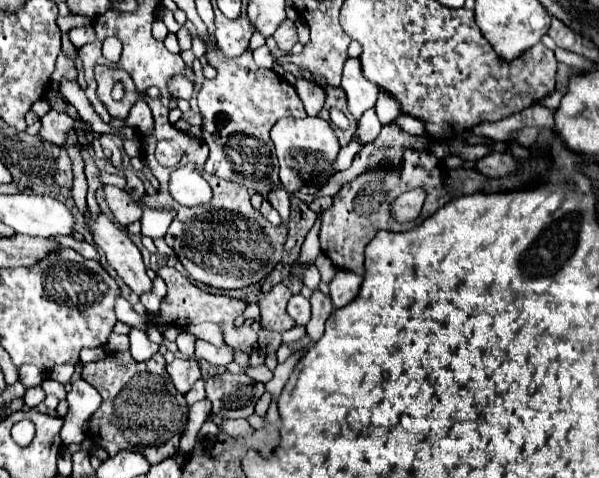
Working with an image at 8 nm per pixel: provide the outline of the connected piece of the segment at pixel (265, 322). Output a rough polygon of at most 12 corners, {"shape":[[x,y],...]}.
{"shape":[[285,283],[259,299],[263,329],[295,327],[287,313],[293,293]]}

